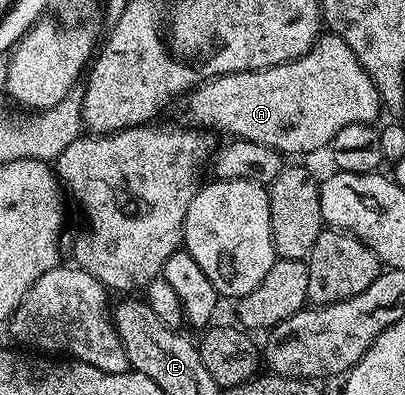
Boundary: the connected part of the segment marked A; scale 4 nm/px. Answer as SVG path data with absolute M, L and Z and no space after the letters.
M328 31L322 32L317 42L305 52L302 57L294 61L288 61L282 65L275 67L267 67L266 69L256 69L254 73L224 73L221 77L210 77L201 82L188 94L189 100L189 117L194 126L200 127L206 131L218 131L222 129L228 136L233 139L242 141L254 141L255 143L263 143L267 147L276 149L282 155L288 153L313 153L316 149L332 146L335 135L339 135L339 131L343 131L343 127L347 127L351 123L363 123L364 125L376 122L377 116L383 113L381 104L381 96L375 87L375 83L371 79L371 75L367 73L359 63L359 59L355 59L355 55L351 51L351 47L347 47L347 43L343 43L343 39L335 33Z

